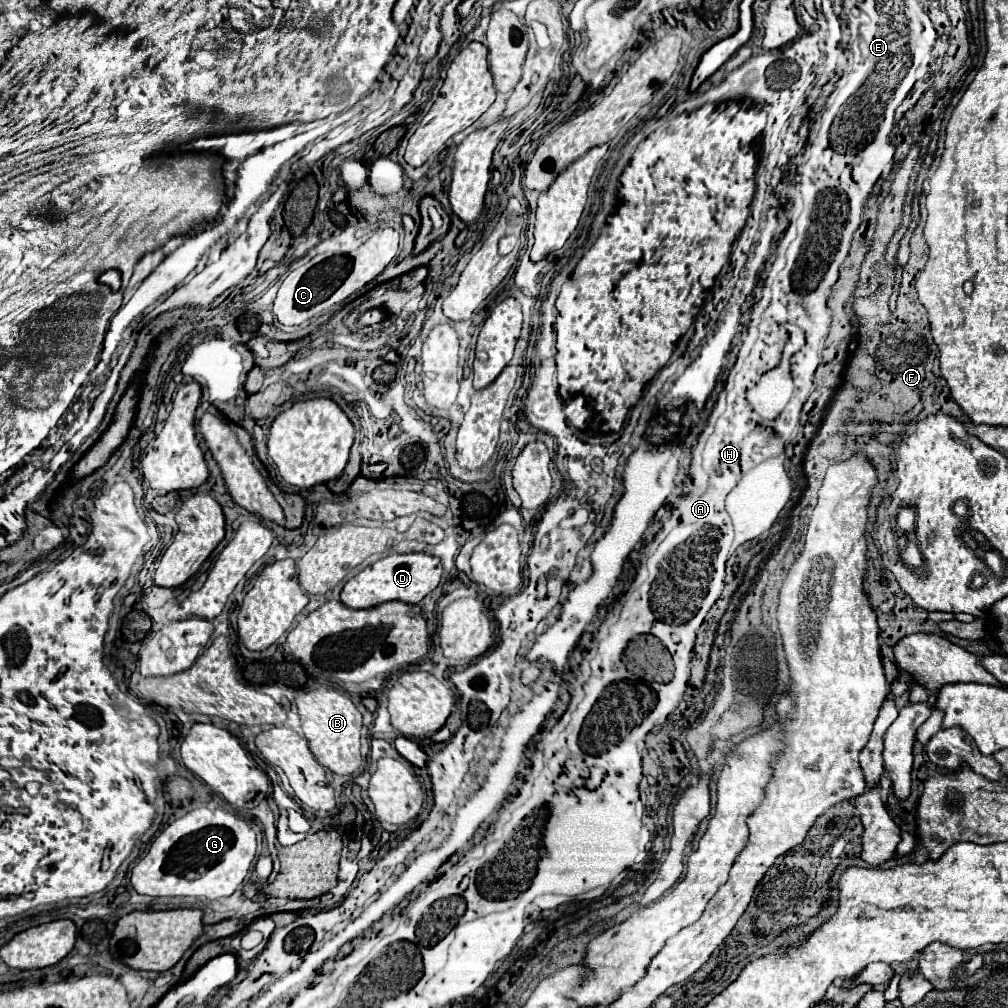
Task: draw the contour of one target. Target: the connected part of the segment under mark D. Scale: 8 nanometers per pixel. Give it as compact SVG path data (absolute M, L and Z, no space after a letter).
M410 552L410 554L390 554L372 566L364 568L358 576L346 582L342 588L340 600L350 608L374 608L378 604L400 600L406 604L418 604L426 594L430 594L442 576L442 564L436 556L426 552Z

